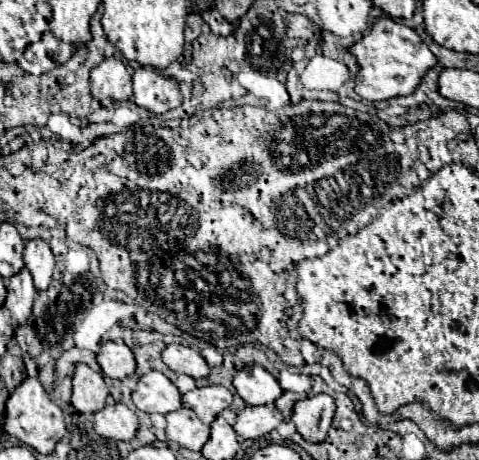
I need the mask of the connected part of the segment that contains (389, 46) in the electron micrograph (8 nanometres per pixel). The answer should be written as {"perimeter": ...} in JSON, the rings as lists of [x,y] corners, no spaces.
{"perimeter":[[[379,17],[373,21],[371,31],[361,41],[349,47],[359,71],[355,77],[355,93],[367,101],[385,101],[397,95],[411,95],[419,85],[423,73],[437,63],[435,55],[427,49],[421,37],[405,25],[395,23],[391,17]]]}

